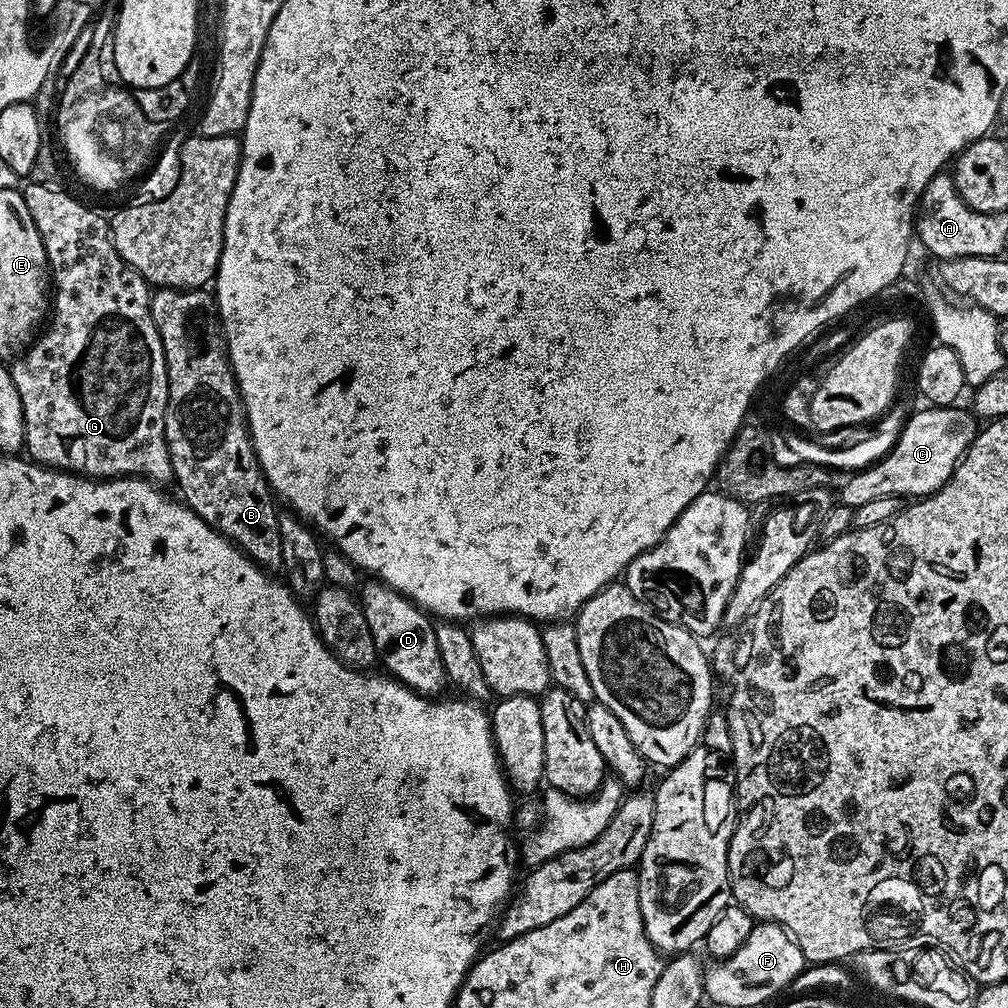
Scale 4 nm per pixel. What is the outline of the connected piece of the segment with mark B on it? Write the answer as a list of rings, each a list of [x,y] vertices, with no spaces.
[[[156,288],[151,293],[150,303],[152,306],[152,317],[154,326],[162,338],[162,350],[166,358],[166,370],[168,371],[168,401],[166,402],[166,418],[164,419],[164,433],[166,434],[166,446],[170,450],[170,462],[172,463],[172,480],[174,484],[180,487],[179,495],[183,503],[187,504],[202,522],[206,522],[218,534],[222,534],[231,544],[241,548],[255,564],[260,565],[265,570],[278,570],[284,568],[282,562],[282,534],[278,530],[278,518],[280,512],[277,497],[269,486],[267,478],[264,477],[264,471],[256,461],[256,452],[252,448],[252,439],[248,433],[248,420],[244,416],[244,403],[240,397],[240,388],[236,385],[236,376],[232,373],[232,364],[228,361],[228,350],[224,347],[224,338],[218,313],[216,311],[216,297],[211,291],[204,288]]]

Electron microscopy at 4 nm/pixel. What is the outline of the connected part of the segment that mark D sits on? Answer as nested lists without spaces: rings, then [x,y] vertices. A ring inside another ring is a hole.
[[[375,578],[365,579],[358,591],[359,604],[366,614],[366,626],[370,626],[370,634],[374,634],[376,655],[379,663],[384,663],[383,671],[396,677],[411,692],[429,698],[439,697],[443,693],[440,691],[448,684],[448,675],[442,666],[442,654],[438,654],[436,624],[429,613],[389,584]]]

